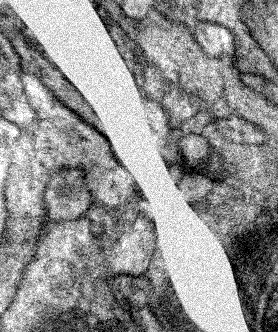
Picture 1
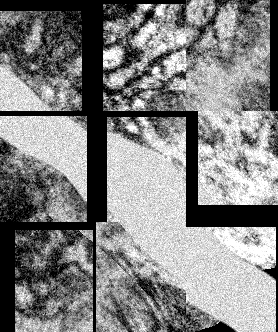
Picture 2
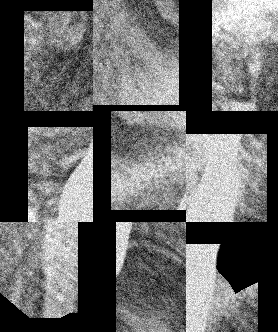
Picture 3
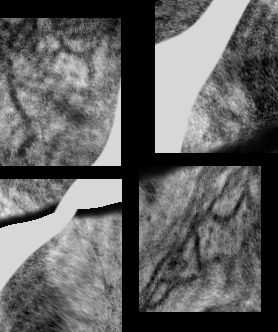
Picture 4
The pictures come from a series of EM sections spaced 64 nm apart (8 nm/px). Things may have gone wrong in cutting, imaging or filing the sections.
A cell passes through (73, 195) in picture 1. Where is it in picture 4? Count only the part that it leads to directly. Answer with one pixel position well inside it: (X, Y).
(29, 99)

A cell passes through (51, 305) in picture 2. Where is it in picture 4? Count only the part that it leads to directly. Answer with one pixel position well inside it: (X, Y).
(161, 290)

